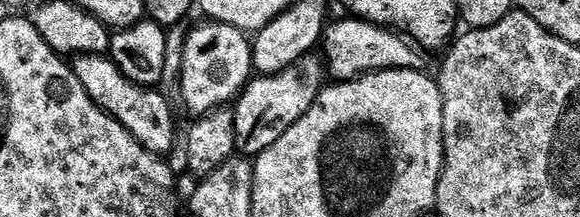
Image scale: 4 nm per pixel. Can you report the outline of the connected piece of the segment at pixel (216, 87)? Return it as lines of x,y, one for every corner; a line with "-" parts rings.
211,21
206,25
210,26
202,26
187,36
186,47
182,50
182,102
194,116
211,114
233,103
252,77
252,42
247,31
237,30
226,22

